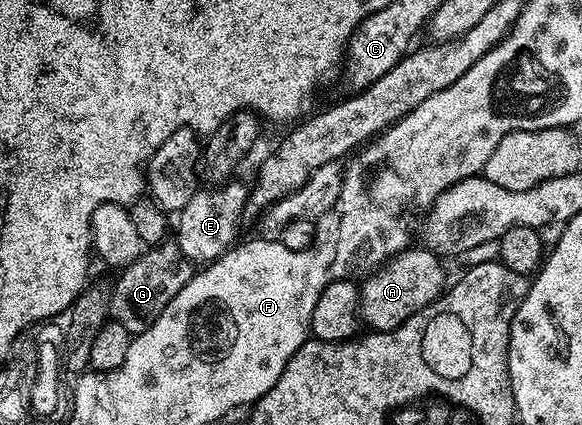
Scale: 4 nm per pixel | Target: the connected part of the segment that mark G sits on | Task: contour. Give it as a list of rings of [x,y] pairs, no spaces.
[[[165,241],[149,246],[140,258],[123,268],[110,287],[108,310],[111,318],[121,323],[129,333],[139,333],[155,321],[158,313],[174,301],[178,289],[186,285],[194,274],[194,264],[185,257],[175,241]]]

